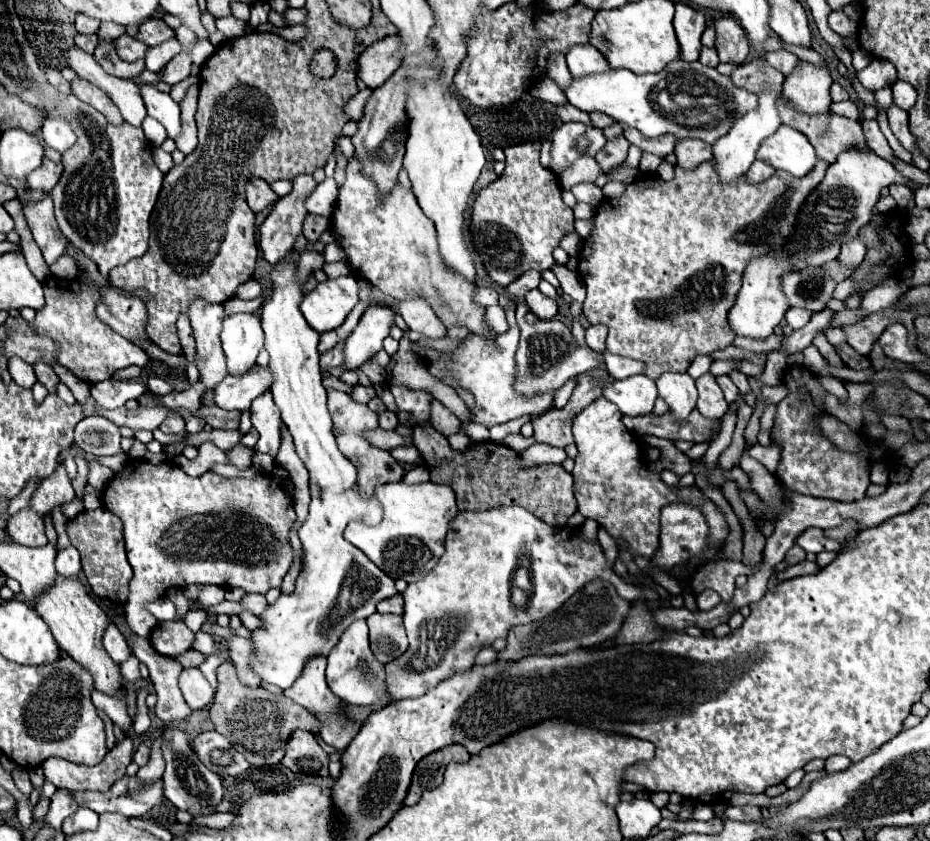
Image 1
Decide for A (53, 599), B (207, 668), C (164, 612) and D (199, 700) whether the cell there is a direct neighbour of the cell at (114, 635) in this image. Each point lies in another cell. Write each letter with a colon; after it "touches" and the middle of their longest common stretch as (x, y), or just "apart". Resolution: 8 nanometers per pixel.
A: touches (105, 649)
B: apart
C: apart
D: apart

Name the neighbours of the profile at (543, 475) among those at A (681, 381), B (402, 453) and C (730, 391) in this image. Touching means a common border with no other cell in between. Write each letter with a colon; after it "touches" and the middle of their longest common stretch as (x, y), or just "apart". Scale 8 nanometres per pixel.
A: apart
B: touches (420, 452)
C: apart

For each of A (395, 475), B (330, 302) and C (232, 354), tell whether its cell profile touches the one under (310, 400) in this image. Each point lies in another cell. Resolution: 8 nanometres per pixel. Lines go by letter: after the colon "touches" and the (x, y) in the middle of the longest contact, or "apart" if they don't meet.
A: touches (355, 468)
B: touches (304, 316)
C: touches (262, 329)

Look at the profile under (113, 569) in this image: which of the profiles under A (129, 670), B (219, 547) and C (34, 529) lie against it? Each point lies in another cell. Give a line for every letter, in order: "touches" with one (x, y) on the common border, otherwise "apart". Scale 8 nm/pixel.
A: apart
B: touches (125, 550)
C: apart

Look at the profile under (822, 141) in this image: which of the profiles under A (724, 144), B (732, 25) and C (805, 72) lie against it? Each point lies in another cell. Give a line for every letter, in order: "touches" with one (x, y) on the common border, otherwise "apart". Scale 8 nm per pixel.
A: touches (778, 112)
B: apart
C: touches (801, 113)

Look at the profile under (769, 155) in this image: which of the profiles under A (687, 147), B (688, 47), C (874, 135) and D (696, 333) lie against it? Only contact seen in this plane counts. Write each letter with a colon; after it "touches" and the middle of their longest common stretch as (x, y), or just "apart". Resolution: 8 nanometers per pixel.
A: apart
B: apart
C: apart
D: touches (795, 175)

